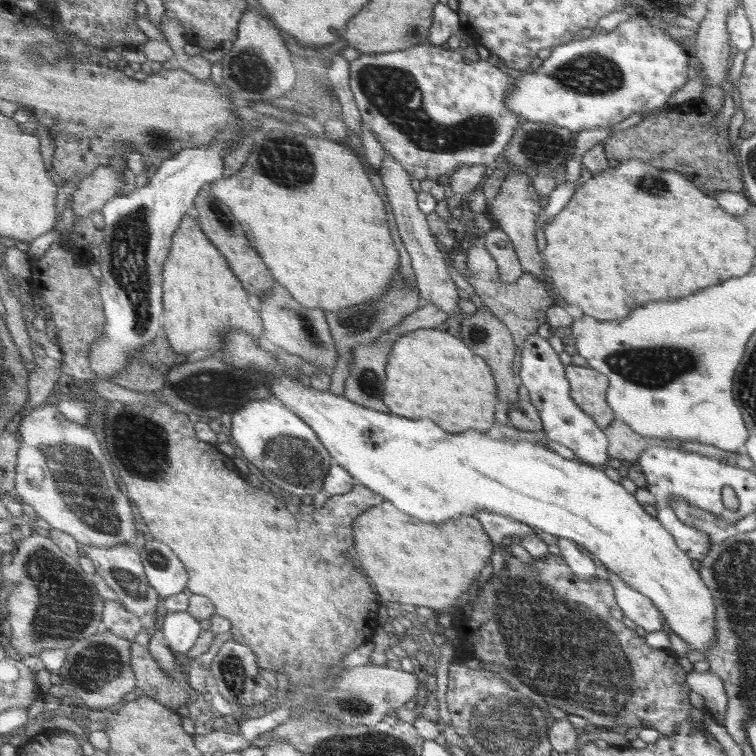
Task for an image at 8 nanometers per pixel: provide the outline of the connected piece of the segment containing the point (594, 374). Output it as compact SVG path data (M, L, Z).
M566 365L565 375L570 386L570 398L601 428L606 428L616 418L608 404L609 377L597 369Z

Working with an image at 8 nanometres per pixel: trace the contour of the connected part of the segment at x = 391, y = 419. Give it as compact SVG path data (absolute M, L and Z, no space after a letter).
M232 330L220 353L236 368L253 367L265 372L274 384L272 398L293 410L309 424L321 443L329 451L333 462L342 465L360 484L377 492L421 521L446 522L461 516L474 516L478 511L488 511L509 516L514 520L539 528L554 537L572 540L590 551L605 568L617 574L630 588L647 596L662 613L667 630L678 634L692 651L703 652L714 643L717 634L716 602L701 573L690 566L690 558L656 517L644 512L636 497L626 492L618 482L612 482L602 470L588 464L565 459L556 452L528 440L491 439L486 433L462 432L448 434L432 420L408 420L392 414L366 408L347 400L343 395L334 396L328 391L315 390L292 375L285 375L283 366L270 352L260 347L258 339L244 330Z

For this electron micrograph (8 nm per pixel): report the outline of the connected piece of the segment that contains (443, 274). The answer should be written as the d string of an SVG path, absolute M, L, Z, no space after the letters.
M386 150L378 173L385 186L385 195L395 216L401 241L411 258L410 263L414 270L422 305L434 304L439 306L443 313L449 317L458 315L456 311L460 310L458 307L460 297L458 296L457 286L448 272L445 258L436 247L437 237L430 232L426 215L419 209L417 192L410 185L411 176L402 168L399 160L389 155Z

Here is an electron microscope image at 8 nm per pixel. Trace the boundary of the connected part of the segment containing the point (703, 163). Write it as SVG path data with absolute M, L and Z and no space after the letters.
M725 95L722 108L718 112L713 112L700 97L683 105L673 106L668 113L655 110L654 114L643 118L638 124L613 133L601 144L608 159L638 159L663 171L680 172L711 195L716 190L740 192L743 172L738 168L734 150L730 150L728 146L728 124L732 116L734 102L730 95Z

